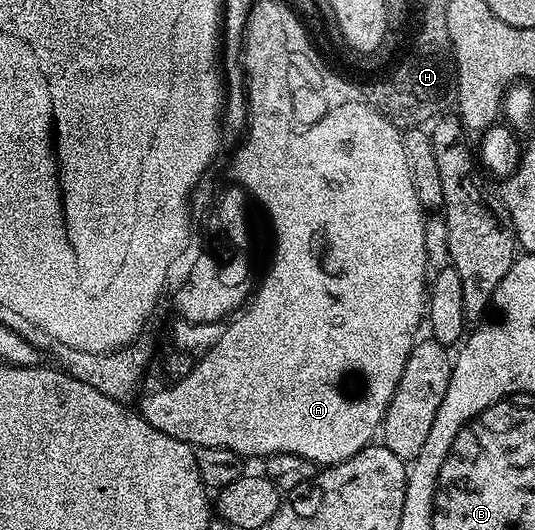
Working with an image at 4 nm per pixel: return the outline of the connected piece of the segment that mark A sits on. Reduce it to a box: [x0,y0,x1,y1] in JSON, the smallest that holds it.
[125,51,428,467]

